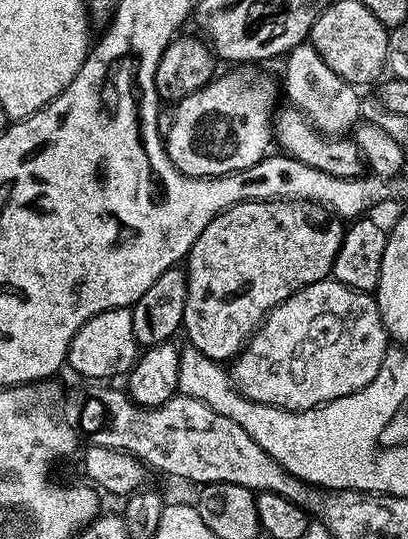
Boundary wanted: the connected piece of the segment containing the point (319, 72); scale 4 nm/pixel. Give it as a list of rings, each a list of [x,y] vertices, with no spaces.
[[[310,41],[287,51],[282,62],[281,86],[287,89],[286,101],[296,106],[320,132],[328,136],[343,136],[360,121],[359,113],[363,110],[359,103],[360,91],[351,83],[341,80],[341,76],[337,76],[337,72],[333,72],[333,68],[321,60],[321,52],[317,52]]]

